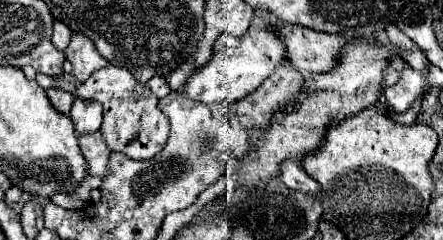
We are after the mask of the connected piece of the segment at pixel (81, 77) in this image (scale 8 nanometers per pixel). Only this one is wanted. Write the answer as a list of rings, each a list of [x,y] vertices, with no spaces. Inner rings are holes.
[[[84,34],[72,36],[66,56],[70,58],[70,62],[74,66],[74,76],[78,82],[84,82],[92,72],[96,72],[98,68],[108,64],[108,60],[98,54],[94,42],[90,42],[90,38],[86,38]]]

